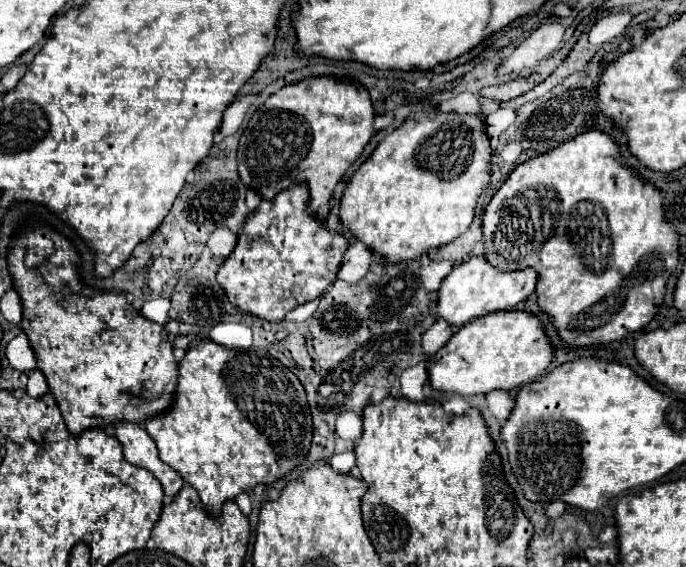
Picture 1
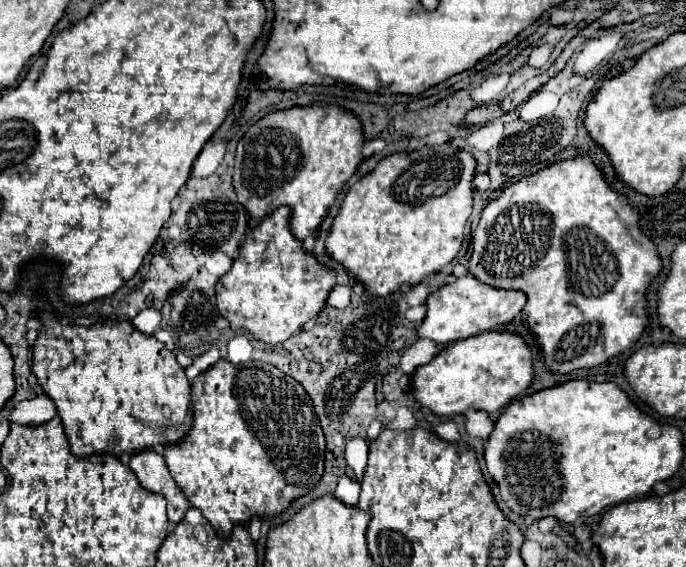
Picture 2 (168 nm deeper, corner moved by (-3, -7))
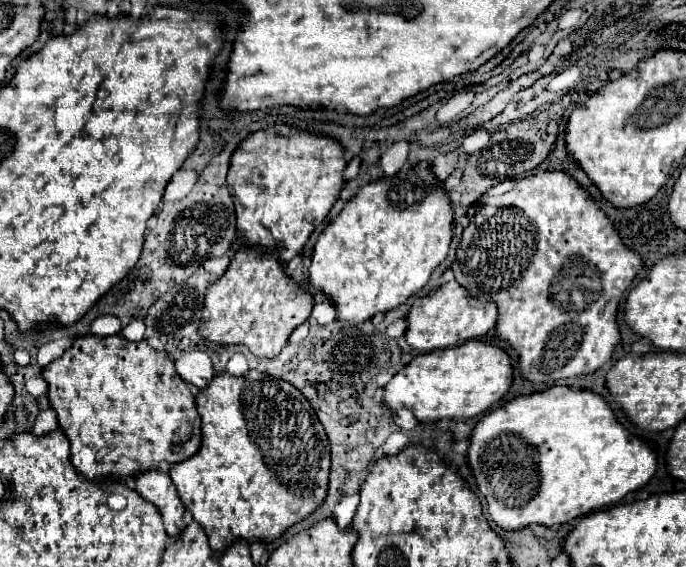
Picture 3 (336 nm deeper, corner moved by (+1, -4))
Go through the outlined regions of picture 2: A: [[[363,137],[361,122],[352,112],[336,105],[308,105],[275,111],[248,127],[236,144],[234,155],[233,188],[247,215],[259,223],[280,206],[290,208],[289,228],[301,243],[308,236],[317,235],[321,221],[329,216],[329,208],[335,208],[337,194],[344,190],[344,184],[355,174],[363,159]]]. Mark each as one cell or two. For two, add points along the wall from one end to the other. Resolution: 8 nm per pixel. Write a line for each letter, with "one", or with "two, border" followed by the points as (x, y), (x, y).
A: one

